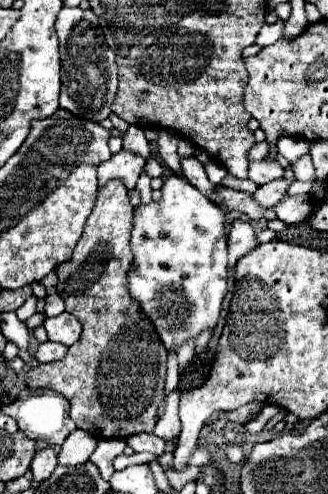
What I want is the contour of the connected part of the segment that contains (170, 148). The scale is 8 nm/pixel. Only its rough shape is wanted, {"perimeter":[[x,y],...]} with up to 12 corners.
{"perimeter":[[161,130],[157,146],[167,170],[179,176],[177,134]]}

